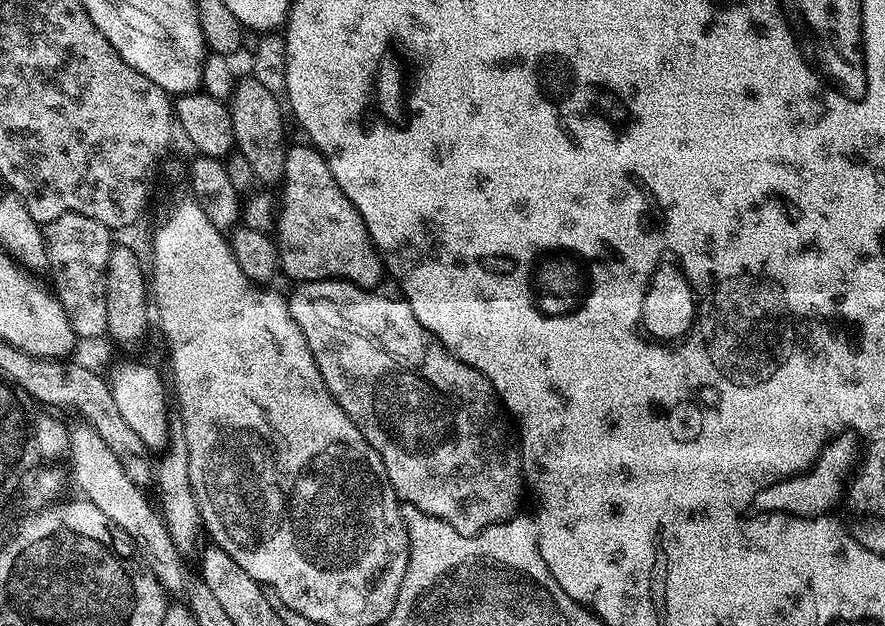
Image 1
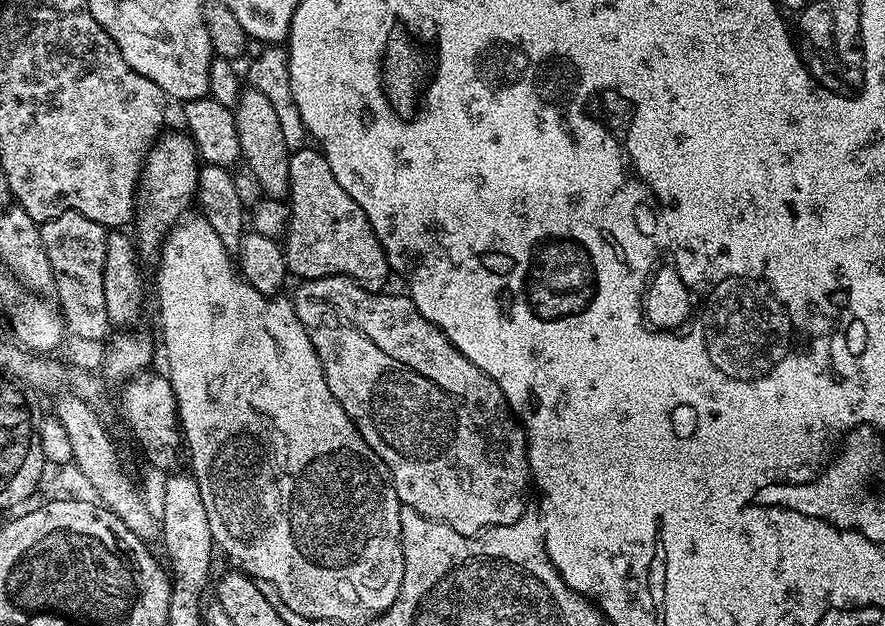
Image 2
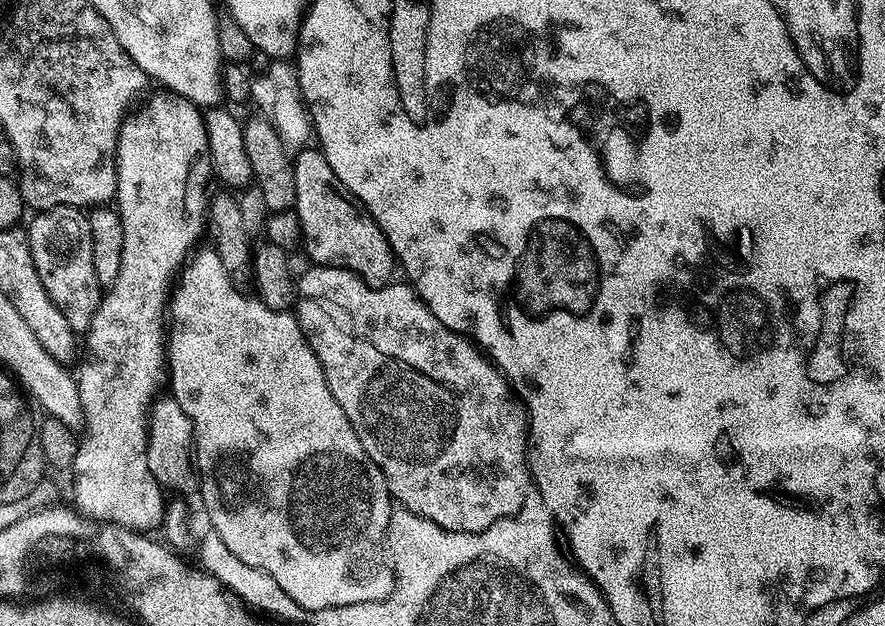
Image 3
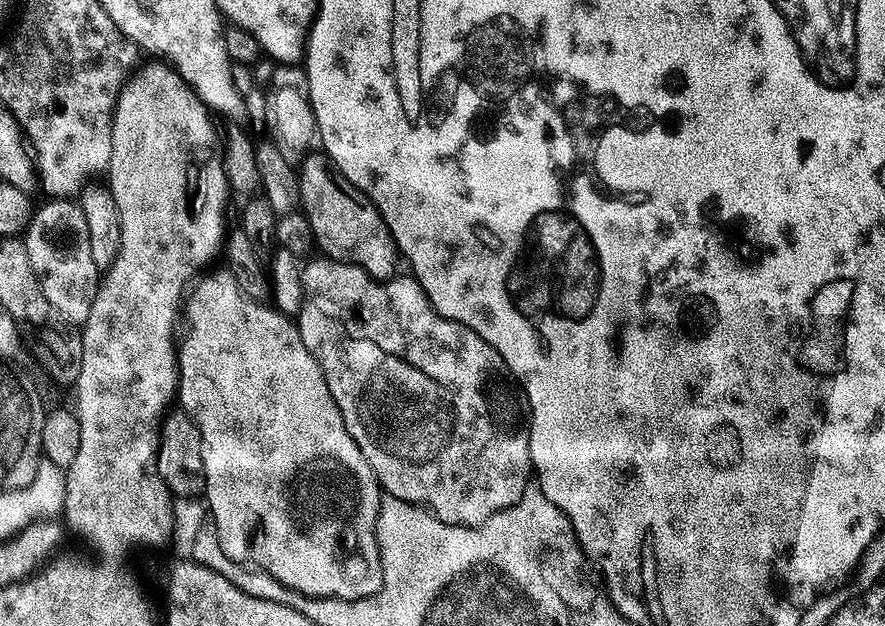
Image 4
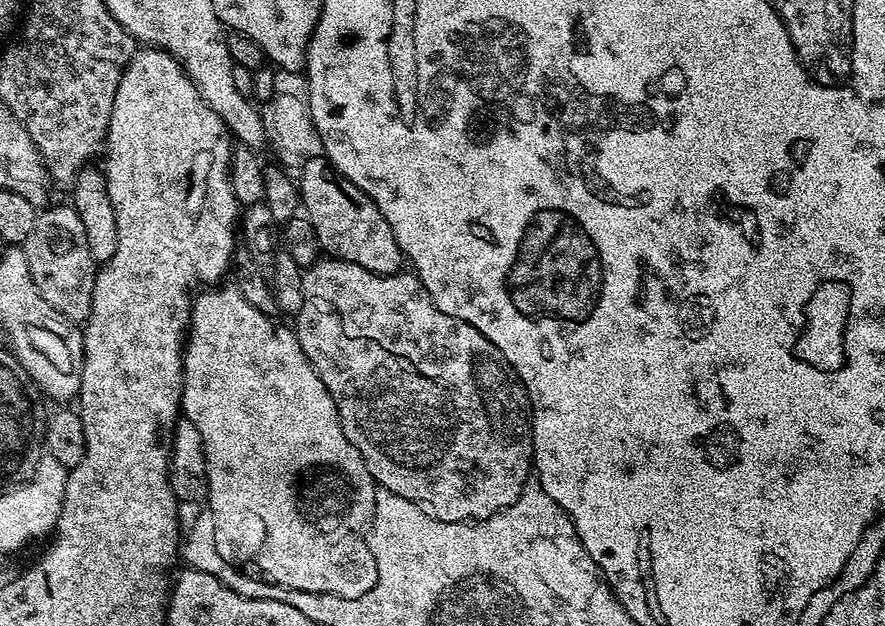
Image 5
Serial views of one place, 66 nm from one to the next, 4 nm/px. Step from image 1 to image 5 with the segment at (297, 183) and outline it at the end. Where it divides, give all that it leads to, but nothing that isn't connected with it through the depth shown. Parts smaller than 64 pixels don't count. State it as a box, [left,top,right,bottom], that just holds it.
[298,156,406,276]

